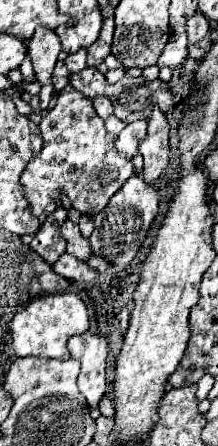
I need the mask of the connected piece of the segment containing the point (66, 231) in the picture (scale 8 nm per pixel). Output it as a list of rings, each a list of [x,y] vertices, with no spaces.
[[[66,220],[64,224],[62,224],[62,236],[64,236],[64,240],[66,240],[66,252],[70,252],[70,254],[74,254],[78,260],[82,260],[82,262],[86,262],[88,258],[90,258],[90,244],[88,244],[88,238],[84,238],[82,236],[82,232],[80,232],[80,228],[78,228],[78,224],[74,224],[74,222],[70,222],[70,220]]]

